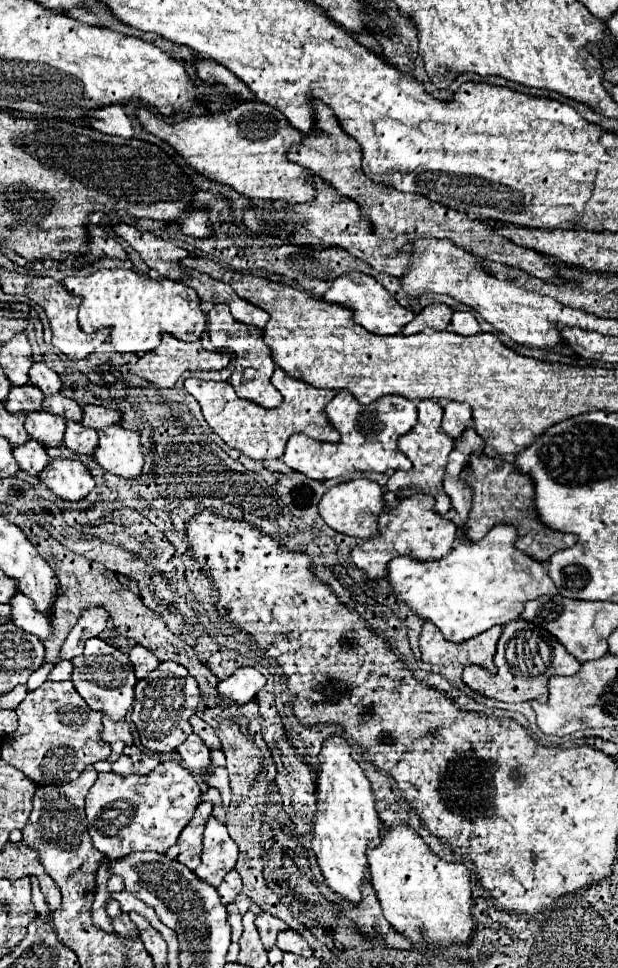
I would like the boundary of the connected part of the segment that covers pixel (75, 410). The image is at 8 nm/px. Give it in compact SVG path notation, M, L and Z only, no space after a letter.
M58 394L58 396L46 396L42 400L42 410L52 412L52 414L60 414L66 420L74 420L74 422L82 420L82 408L78 406L78 402L74 402L72 398L66 398L62 394Z

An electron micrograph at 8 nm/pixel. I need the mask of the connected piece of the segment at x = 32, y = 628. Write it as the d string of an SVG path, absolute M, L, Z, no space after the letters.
M16 594L10 604L12 604L12 618L14 618L14 624L18 628L22 628L24 632L36 634L42 640L52 636L52 632L54 632L54 628L50 624L52 616L44 614L44 612L38 612L34 608L34 604L30 604L28 596Z

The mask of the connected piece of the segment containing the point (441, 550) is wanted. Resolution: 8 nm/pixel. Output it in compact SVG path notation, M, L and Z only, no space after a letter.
M418 494L404 498L398 506L386 508L380 516L380 538L372 538L366 542L358 542L352 550L352 562L356 568L364 570L370 580L386 578L386 564L394 556L412 556L416 560L437 560L450 552L458 526L452 520L446 520L444 516L436 514L434 496Z

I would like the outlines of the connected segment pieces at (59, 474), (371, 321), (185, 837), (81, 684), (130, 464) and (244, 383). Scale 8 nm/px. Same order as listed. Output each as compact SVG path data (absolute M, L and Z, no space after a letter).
M56 458L44 470L40 480L64 500L80 500L94 488L94 478L90 470L72 458Z
M350 272L350 274L336 278L332 282L330 290L324 294L324 300L352 310L354 320L360 326L364 326L366 330L376 332L376 334L398 334L402 330L402 326L406 326L414 318L412 310L400 306L396 302L396 298L384 286L380 286L372 276L362 274L362 272Z
M200 802L192 820L190 820L190 824L186 824L186 828L178 836L176 844L168 848L166 856L182 862L190 870L198 868L200 854L202 854L202 834L204 834L204 826L206 826L206 820L208 820L210 812L212 812L212 804L210 802Z
M90 638L86 640L84 652L76 656L72 664L74 664L72 672L74 688L86 700L86 704L92 710L102 710L112 720L122 720L134 702L134 684L136 684L134 666L130 664L128 656L100 638Z
M112 424L110 428L102 428L98 448L94 450L94 460L108 472L138 478L144 454L140 446L140 434L134 430L126 430L120 424Z
M214 304L214 308L208 312L208 322L210 322L208 336L210 336L212 346L216 350L226 350L226 352L236 356L236 364L234 364L234 370L232 370L232 376L230 376L230 384L234 386L236 394L240 398L256 402L264 408L280 406L282 404L282 394L270 382L270 376L272 376L276 366L274 366L274 360L272 360L270 348L262 340L262 332L258 328L250 326L250 324L242 324L242 322L234 320L226 304Z

